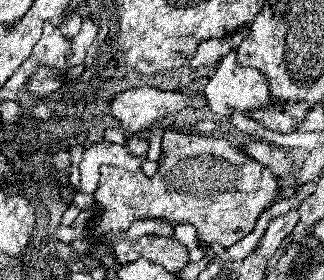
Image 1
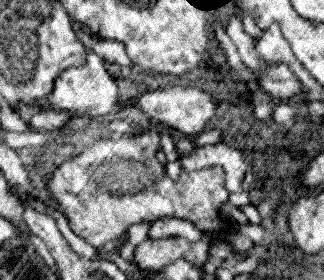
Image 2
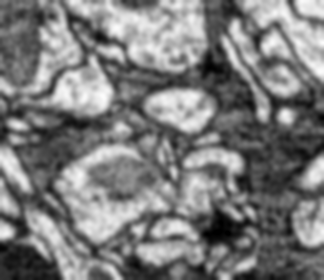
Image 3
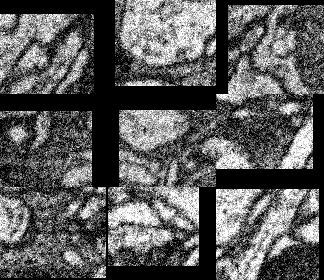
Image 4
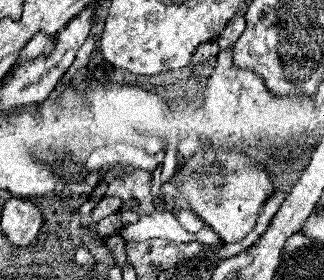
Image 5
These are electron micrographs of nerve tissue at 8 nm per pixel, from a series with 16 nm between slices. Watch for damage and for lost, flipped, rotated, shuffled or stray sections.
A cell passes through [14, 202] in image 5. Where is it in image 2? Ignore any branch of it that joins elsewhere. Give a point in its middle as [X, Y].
[312, 219]

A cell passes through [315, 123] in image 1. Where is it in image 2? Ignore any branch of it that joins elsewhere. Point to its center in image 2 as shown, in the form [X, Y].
[10, 122]

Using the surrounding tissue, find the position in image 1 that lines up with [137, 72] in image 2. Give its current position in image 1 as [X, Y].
[186, 72]

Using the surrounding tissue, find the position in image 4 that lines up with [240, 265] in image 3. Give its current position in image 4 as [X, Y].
[81, 262]

